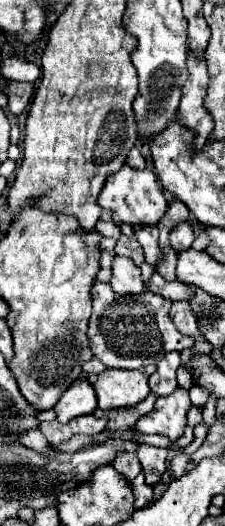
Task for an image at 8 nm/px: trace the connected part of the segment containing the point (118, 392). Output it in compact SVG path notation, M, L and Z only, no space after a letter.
M141 367L141 369L105 369L99 375L89 375L87 381L95 389L99 407L105 409L119 409L131 407L143 401L149 395L149 375L155 367Z

